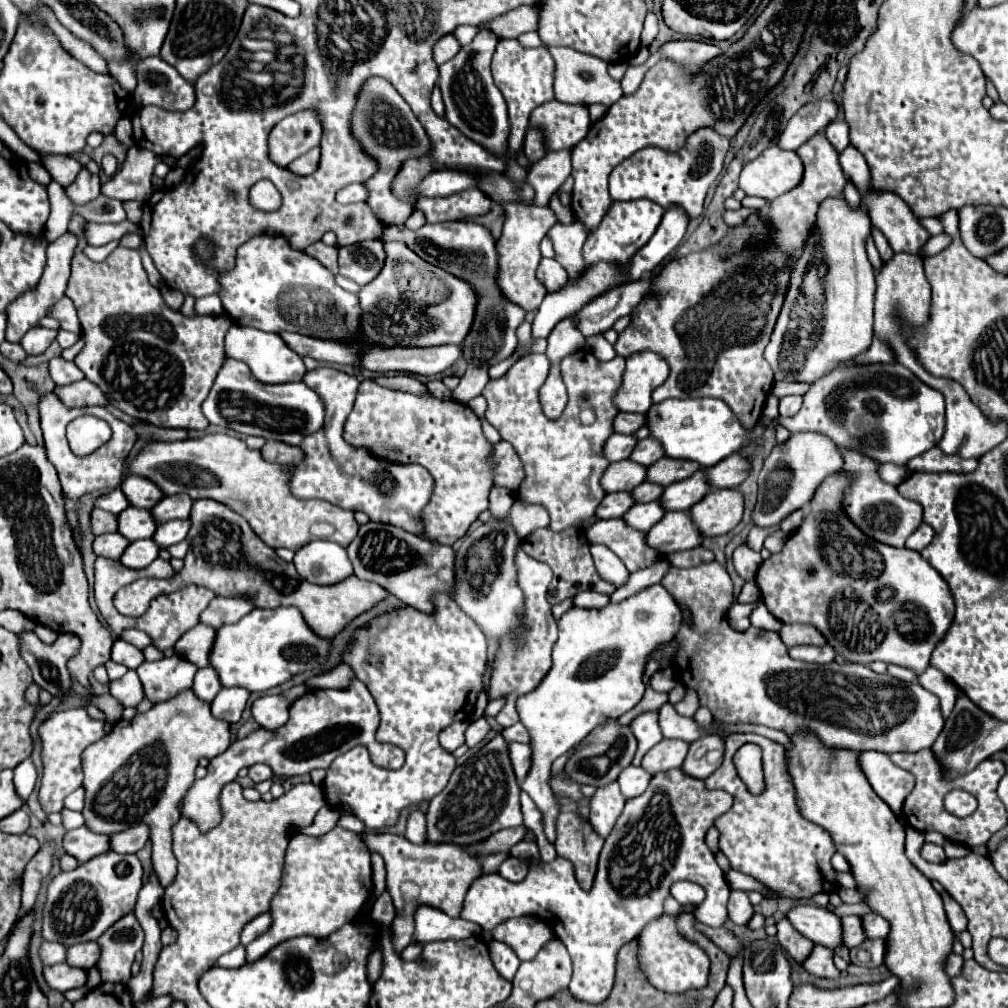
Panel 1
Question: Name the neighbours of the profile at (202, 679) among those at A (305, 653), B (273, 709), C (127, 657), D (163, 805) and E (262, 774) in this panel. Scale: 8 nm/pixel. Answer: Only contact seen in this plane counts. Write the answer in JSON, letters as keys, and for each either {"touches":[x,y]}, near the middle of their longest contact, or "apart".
{"A":{"touches":[215,674]},"B":"apart","C":"apart","D":{"touches":[198,698]},"E":"apart"}

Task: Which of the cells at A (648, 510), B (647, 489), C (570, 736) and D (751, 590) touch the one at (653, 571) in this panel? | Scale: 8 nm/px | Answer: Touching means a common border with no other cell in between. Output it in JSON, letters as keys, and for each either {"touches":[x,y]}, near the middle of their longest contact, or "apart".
{"A":"apart","B":"apart","C":{"touches":[635,593]},"D":"apart"}

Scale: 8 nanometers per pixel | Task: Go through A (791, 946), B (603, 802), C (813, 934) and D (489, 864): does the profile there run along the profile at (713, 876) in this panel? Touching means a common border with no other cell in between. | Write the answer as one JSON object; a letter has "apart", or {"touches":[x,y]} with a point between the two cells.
{"A":"apart","B":{"touches":[616,820]},"C":"apart","D":{"touches":[489,873]}}

